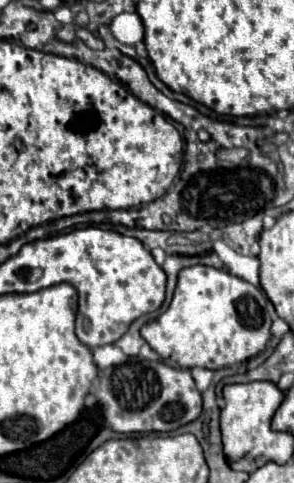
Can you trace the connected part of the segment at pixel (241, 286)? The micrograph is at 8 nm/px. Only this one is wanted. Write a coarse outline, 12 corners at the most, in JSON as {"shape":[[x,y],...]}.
{"shape":[[196,264],[140,334],[180,368],[260,354],[270,302]]}

